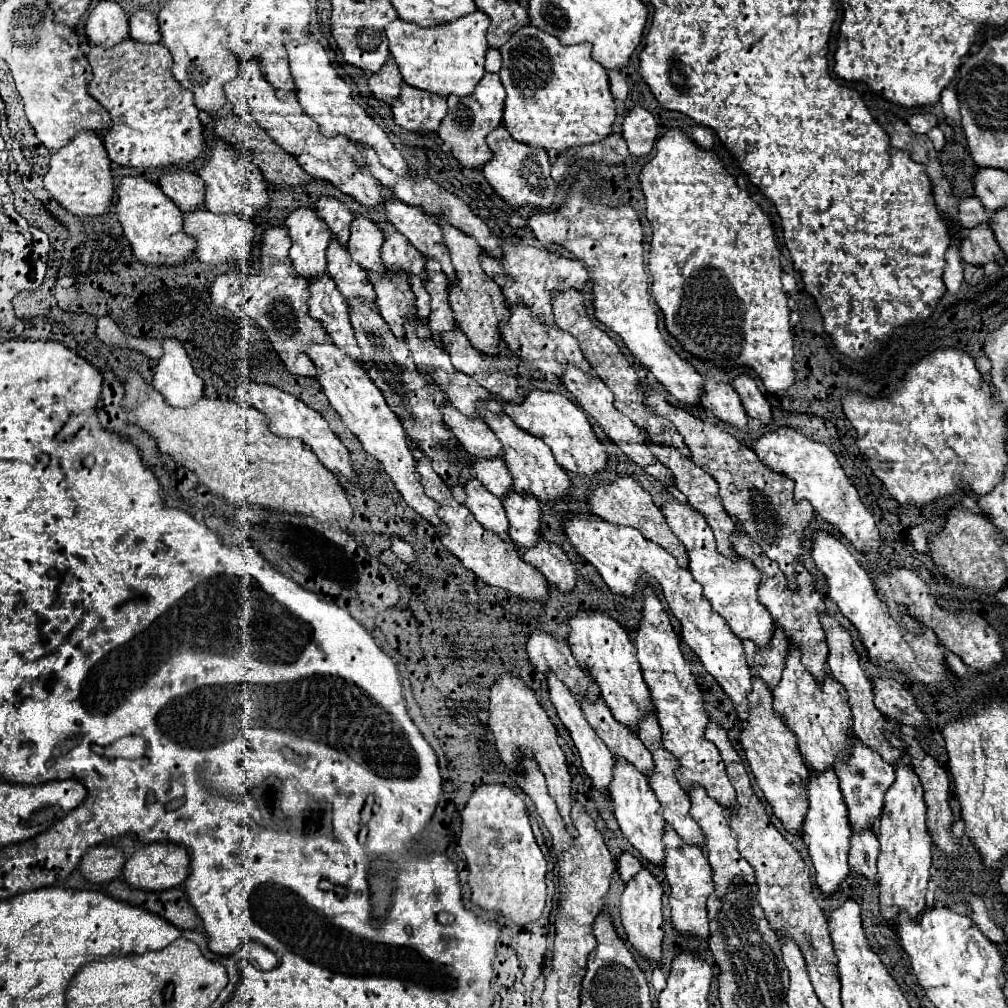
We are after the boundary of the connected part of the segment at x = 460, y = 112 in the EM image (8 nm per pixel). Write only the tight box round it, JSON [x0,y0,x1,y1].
[438,73,506,169]

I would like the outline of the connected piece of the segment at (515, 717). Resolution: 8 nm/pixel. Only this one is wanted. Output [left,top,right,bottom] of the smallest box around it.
[488,673,570,829]

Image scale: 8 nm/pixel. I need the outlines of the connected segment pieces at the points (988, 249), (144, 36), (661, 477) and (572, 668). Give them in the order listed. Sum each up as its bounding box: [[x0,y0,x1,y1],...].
[[960,223,1000,265],[130,9,160,43],[560,365,670,485],[526,629,600,701]]

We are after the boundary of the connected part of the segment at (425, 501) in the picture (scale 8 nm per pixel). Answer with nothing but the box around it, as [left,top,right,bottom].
[308,341,442,525]

